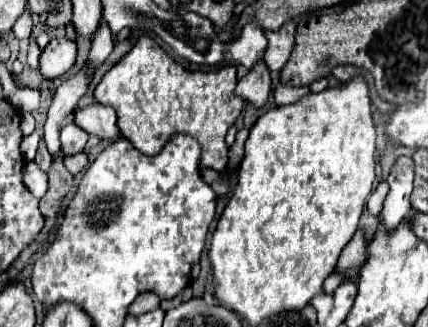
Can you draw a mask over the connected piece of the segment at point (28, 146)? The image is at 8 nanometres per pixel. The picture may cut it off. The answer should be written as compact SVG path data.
M32 132L30 136L26 136L20 144L20 150L22 154L26 156L26 160L34 160L34 154L36 154L36 148L38 148L38 142L40 142L40 136L38 132Z

